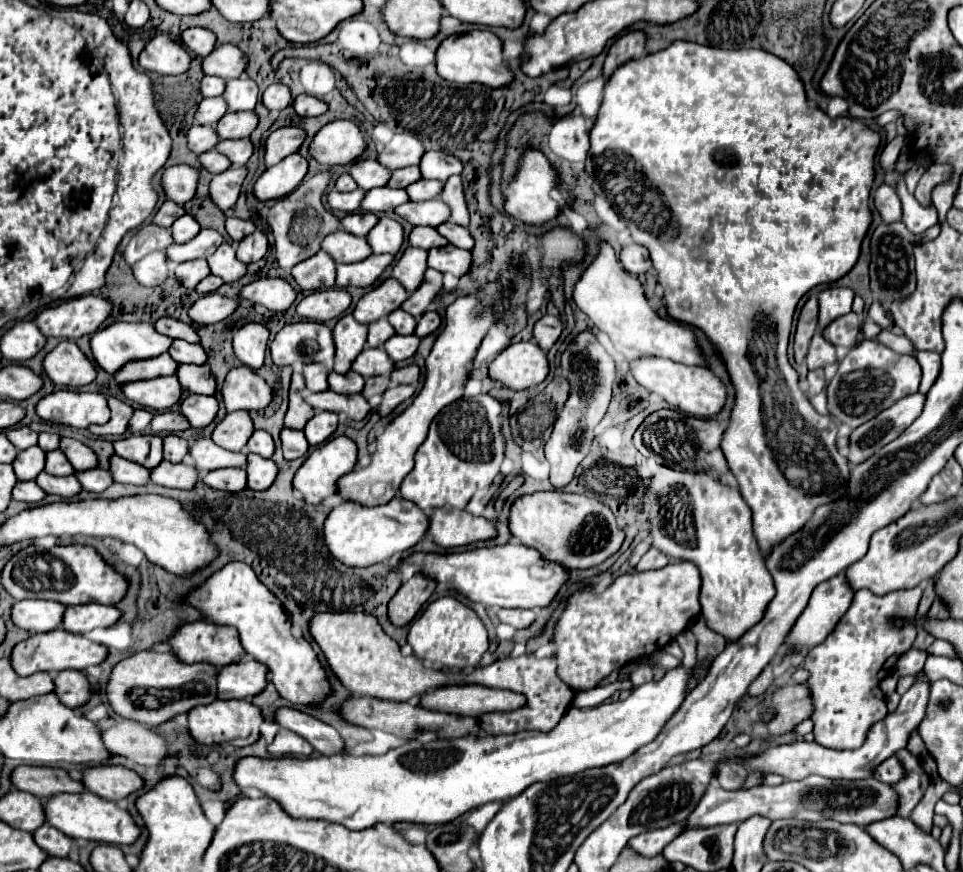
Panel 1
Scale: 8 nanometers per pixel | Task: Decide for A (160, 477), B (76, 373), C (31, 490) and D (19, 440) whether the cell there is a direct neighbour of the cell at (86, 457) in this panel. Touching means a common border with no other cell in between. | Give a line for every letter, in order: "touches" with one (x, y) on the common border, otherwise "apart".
A: apart
B: apart
C: apart
D: apart

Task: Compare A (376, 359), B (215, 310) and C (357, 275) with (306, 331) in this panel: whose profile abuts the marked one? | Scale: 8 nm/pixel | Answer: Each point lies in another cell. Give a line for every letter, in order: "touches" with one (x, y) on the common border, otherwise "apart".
A: apart
B: apart
C: apart

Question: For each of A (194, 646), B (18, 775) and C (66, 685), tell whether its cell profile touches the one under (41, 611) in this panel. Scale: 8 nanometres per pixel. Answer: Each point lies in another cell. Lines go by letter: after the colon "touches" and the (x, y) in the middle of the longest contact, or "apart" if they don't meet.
A: apart
B: apart
C: apart

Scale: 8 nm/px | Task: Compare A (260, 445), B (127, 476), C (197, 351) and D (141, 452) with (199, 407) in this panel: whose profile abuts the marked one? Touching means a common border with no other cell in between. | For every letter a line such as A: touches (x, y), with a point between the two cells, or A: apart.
A: apart
B: apart
C: apart
D: apart

